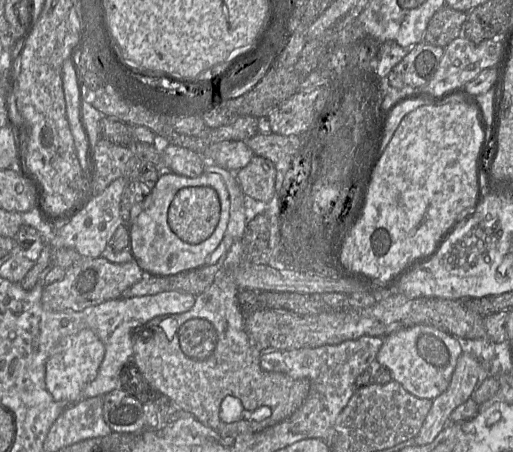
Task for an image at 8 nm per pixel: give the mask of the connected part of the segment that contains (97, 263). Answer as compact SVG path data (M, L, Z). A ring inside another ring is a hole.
M103 257L82 259L77 264L66 269L65 276L60 281L53 282L43 288L41 302L50 311L82 311L108 300L118 299L134 284L146 275L136 261L118 264Z

